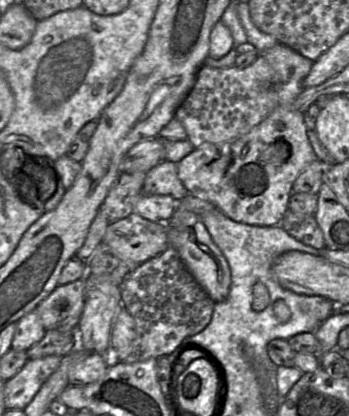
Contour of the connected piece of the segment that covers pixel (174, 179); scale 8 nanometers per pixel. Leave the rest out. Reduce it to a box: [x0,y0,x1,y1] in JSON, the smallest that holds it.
[142,160,189,202]

